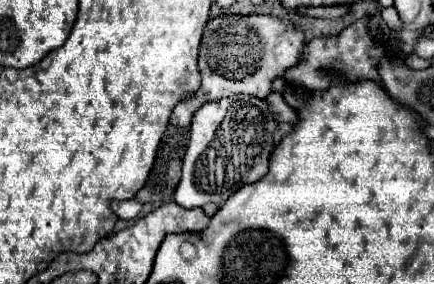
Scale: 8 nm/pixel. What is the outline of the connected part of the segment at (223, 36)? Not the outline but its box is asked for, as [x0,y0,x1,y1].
[170,16,304,128]

